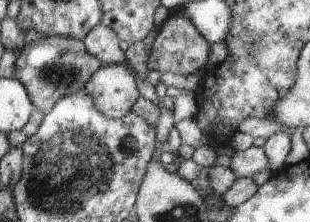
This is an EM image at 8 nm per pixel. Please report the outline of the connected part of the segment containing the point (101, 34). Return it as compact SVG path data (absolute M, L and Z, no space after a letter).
M104 23L94 28L81 41L85 43L86 50L99 58L104 65L130 66L125 52L118 46L121 41L118 35Z

